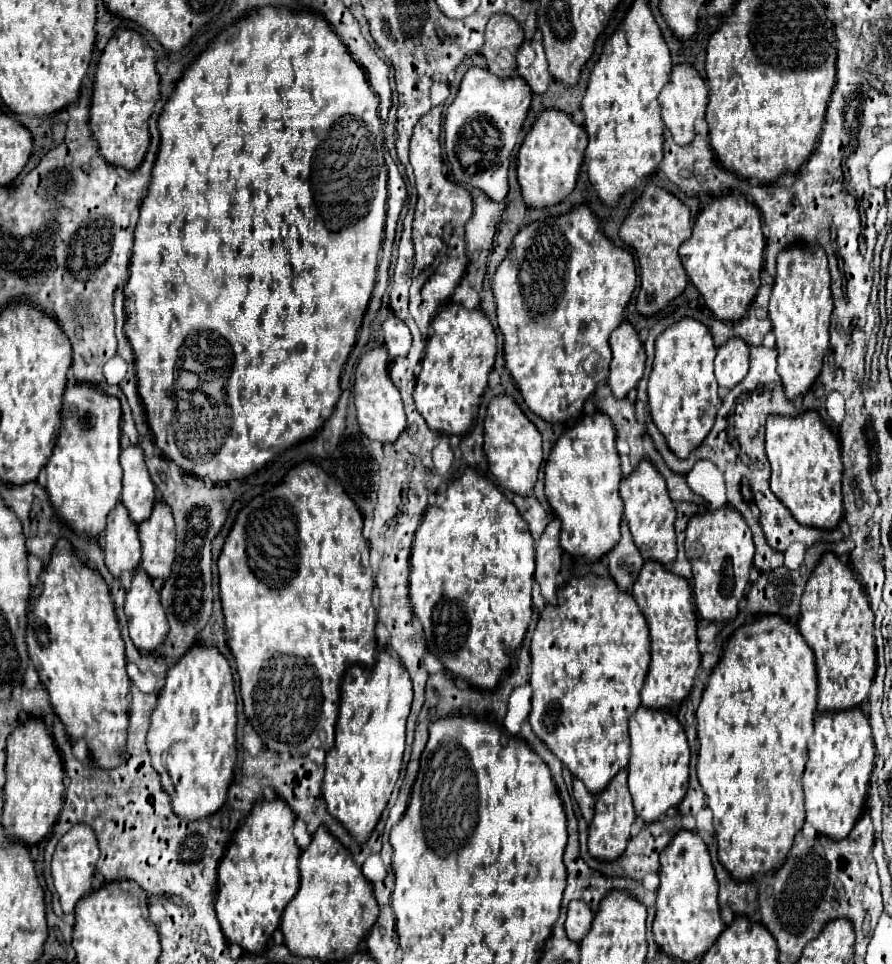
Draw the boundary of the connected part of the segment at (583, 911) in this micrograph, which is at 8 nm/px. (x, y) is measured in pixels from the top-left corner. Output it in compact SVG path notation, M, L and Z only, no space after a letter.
M578 899L570 901L570 905L568 905L568 919L566 919L568 939L578 943L586 935L586 931L590 929L592 917L594 917L594 913L592 913L592 909L584 901L578 901Z

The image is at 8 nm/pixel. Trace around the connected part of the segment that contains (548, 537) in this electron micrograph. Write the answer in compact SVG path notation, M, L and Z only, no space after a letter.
M550 519L542 537L536 541L536 575L542 595L548 603L556 603L556 575L560 571L560 521Z

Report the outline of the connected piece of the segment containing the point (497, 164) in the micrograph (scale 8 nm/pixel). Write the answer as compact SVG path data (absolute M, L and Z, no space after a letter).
M472 67L466 71L444 121L446 155L454 177L462 185L484 191L492 201L502 201L506 197L510 153L526 119L530 101L532 91L520 81L520 77L502 79L482 67Z

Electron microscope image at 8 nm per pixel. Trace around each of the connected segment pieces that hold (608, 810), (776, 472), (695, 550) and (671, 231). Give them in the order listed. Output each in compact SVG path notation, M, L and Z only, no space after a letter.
M620 769L618 775L606 785L606 789L602 789L596 795L596 813L594 813L594 819L590 823L590 831L588 831L588 851L596 859L612 861L612 859L620 857L622 851L626 849L628 839L630 839L630 829L632 829L632 823L636 819L636 813L634 813L632 797L628 793L626 777L628 777L628 771Z
M804 411L798 417L786 417L786 415L770 415L766 419L766 453L772 467L770 477L770 489L772 493L782 501L784 507L790 509L792 517L810 527L818 529L834 529L838 525L838 519L842 517L842 459L840 459L840 445L834 435L834 431L822 421L818 411Z
M732 505L722 509L696 513L686 527L686 557L692 565L694 581L694 603L702 619L706 621L724 621L732 619L738 613L738 601L746 593L748 573L754 557L754 541L750 527L746 525L742 513Z
M654 185L646 187L644 195L634 201L630 213L626 215L620 227L620 239L630 245L640 263L640 293L636 299L636 307L642 315L658 313L670 299L678 297L686 287L686 271L678 257L678 247L690 239L694 221L690 219L690 209L684 203L656 189Z

